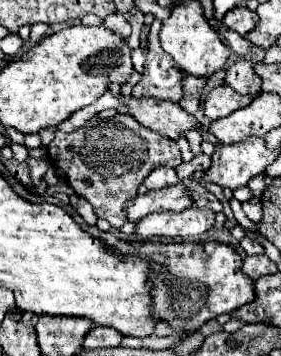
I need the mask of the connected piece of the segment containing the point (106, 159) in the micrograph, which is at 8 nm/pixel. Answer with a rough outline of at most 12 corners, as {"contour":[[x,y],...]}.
{"contour":[[123,113],[57,131],[47,155],[113,227],[179,145]]}

